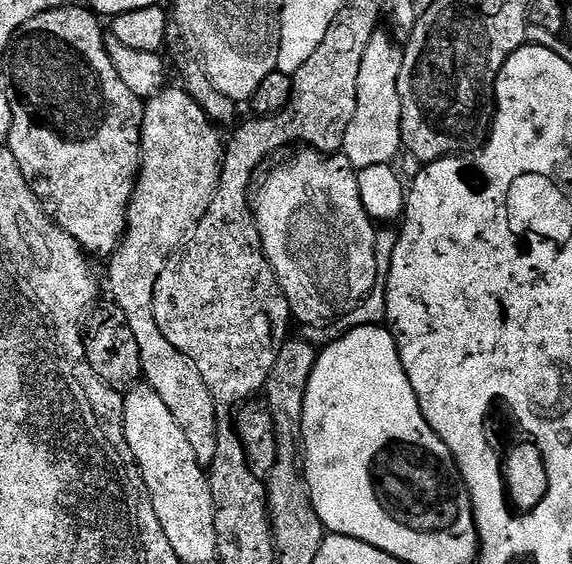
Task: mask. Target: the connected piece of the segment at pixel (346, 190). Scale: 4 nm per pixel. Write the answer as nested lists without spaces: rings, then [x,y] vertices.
[[[311,149],[303,152],[293,154],[288,161],[273,166],[271,170],[268,168],[262,174],[263,182],[261,177],[250,207],[255,213],[263,253],[279,280],[292,318],[298,324],[300,321],[303,327],[322,327],[349,315],[373,291],[379,274],[375,254],[377,225],[361,203],[359,175],[347,157],[317,153]]]

